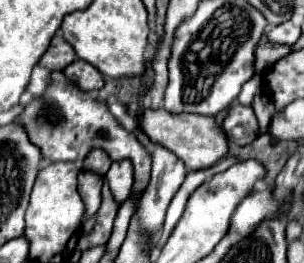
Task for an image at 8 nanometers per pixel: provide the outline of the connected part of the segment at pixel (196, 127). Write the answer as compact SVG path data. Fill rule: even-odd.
M145 109L145 115L139 121L139 125L153 143L167 147L179 159L183 159L183 163L189 171L207 169L207 167L219 163L221 159L225 159L229 153L229 139L227 139L223 127L217 123L215 117L189 115L189 113L175 115L175 113L169 113L165 109L157 109L157 111Z

